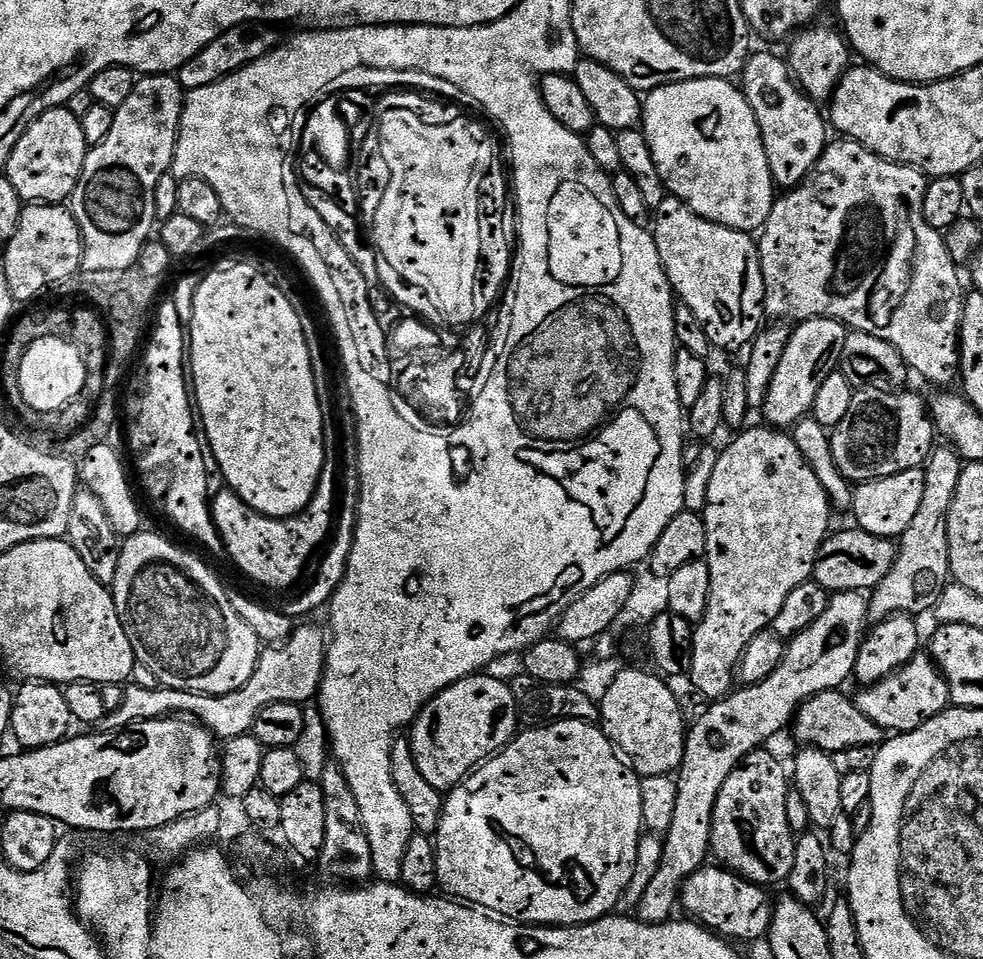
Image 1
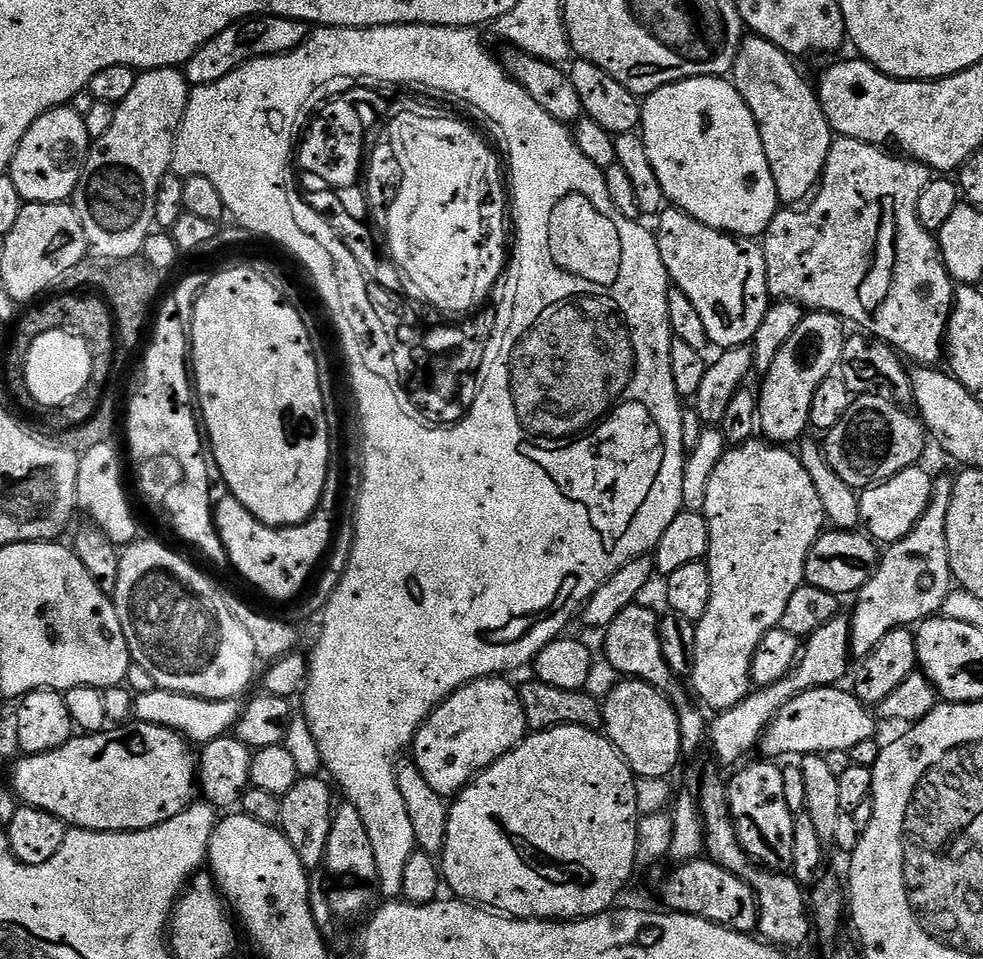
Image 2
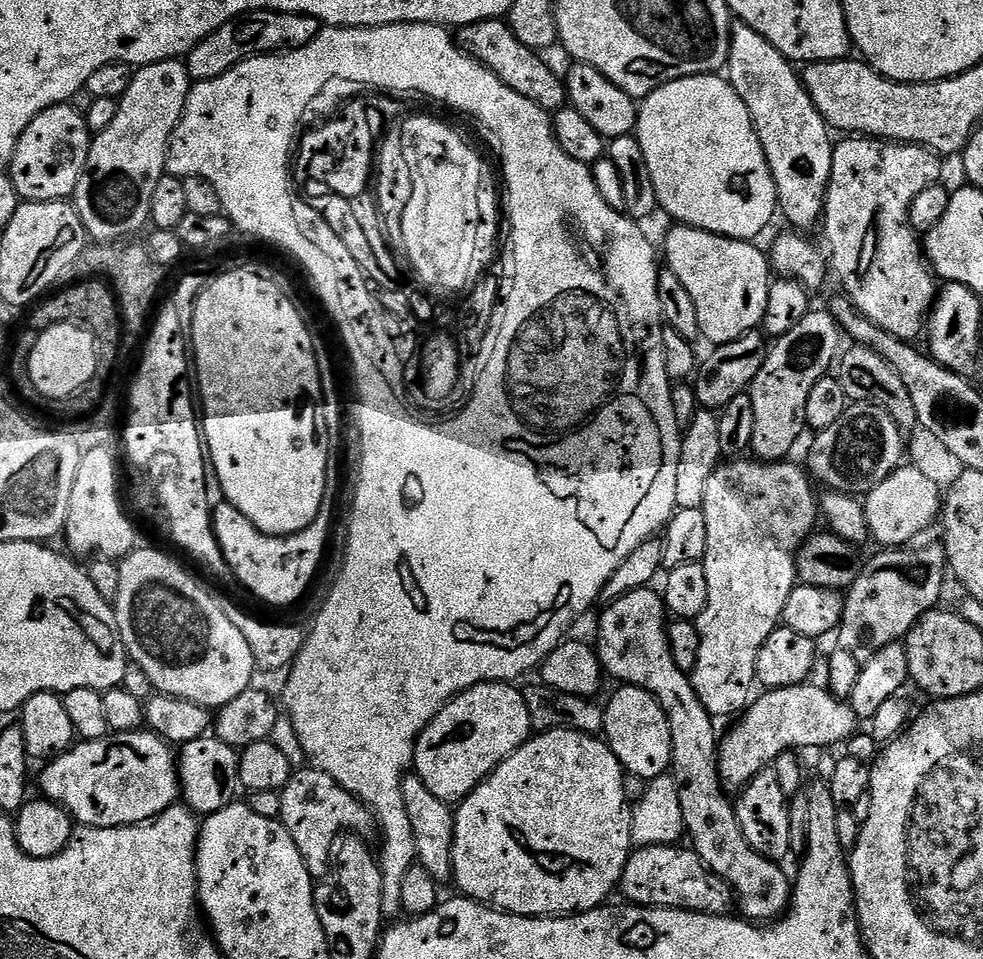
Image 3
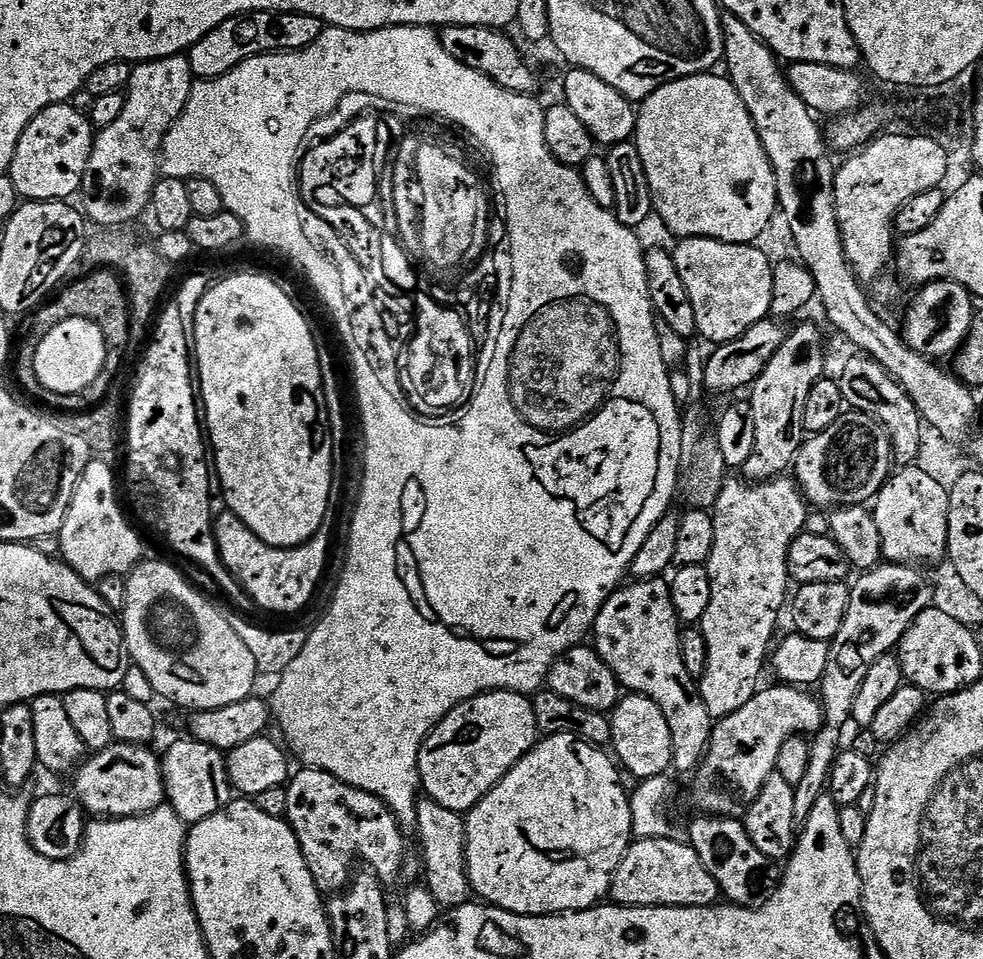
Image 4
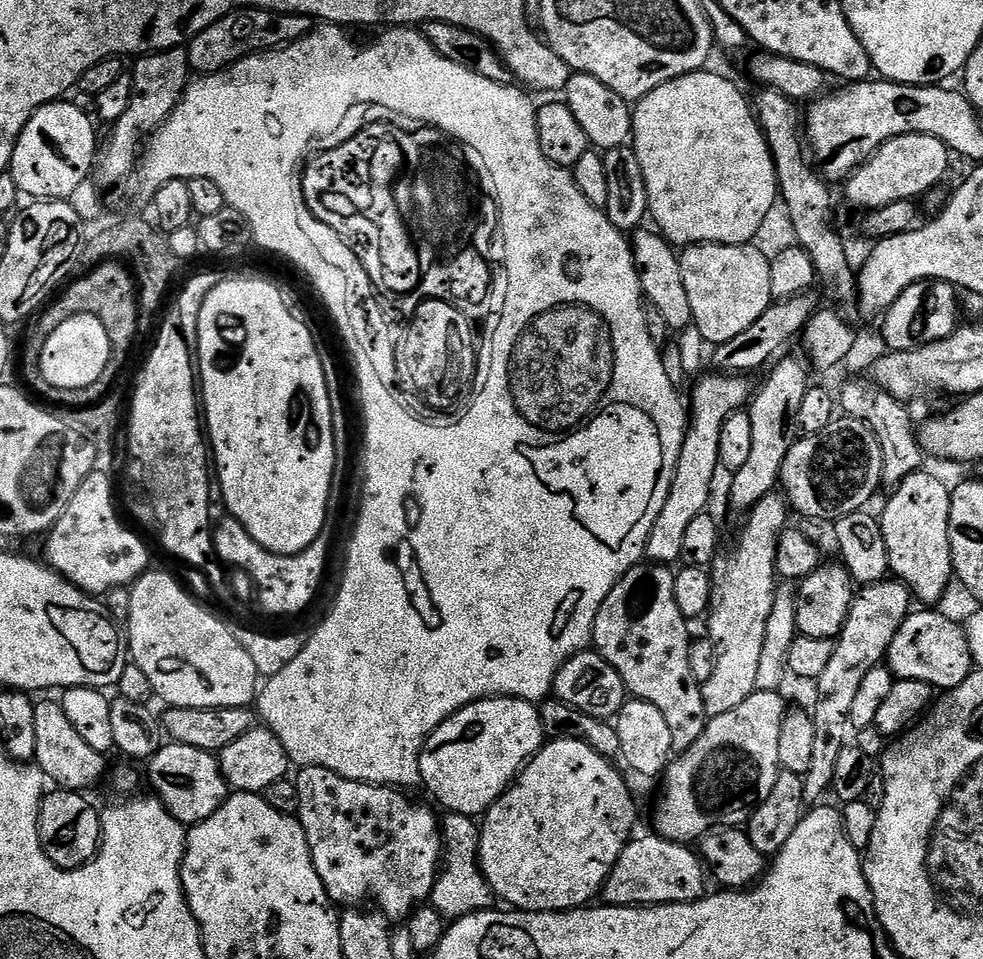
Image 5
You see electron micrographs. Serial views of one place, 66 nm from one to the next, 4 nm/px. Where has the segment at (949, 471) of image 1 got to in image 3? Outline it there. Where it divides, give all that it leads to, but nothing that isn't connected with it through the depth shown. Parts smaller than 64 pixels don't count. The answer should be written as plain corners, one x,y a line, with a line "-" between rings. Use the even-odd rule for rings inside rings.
916,542
911,546
901,546
891,550
881,551
881,556
876,556
872,561
867,561
866,567
861,571
860,577
853,582
852,587
847,589
844,598
844,613
842,614
842,622
838,631
835,633
834,641
836,640
836,649
832,652
832,661
828,664
828,681
827,687
830,689
832,695
841,698
851,697
854,690
854,682
858,682
858,674
862,674
862,666
866,666
866,662
870,662
870,658
874,658
874,654
878,654
878,650
882,650
882,646
890,646
897,642
903,641
907,637
908,632
918,621
925,616
933,608
941,603
940,595
942,594
942,586
944,580
944,573
946,571
946,557
944,555
943,543
936,542
936,544
920,544
924,542

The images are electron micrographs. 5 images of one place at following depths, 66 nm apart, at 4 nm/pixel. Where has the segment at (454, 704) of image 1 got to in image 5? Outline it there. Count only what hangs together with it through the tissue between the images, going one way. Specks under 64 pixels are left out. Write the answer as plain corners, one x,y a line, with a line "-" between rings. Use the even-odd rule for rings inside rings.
493,696
491,700
479,700
458,710
424,744
420,752
420,779
432,796
458,816
481,817
492,803
516,783
524,765
544,747
546,733
540,717
540,708
533,701
518,700
515,696

